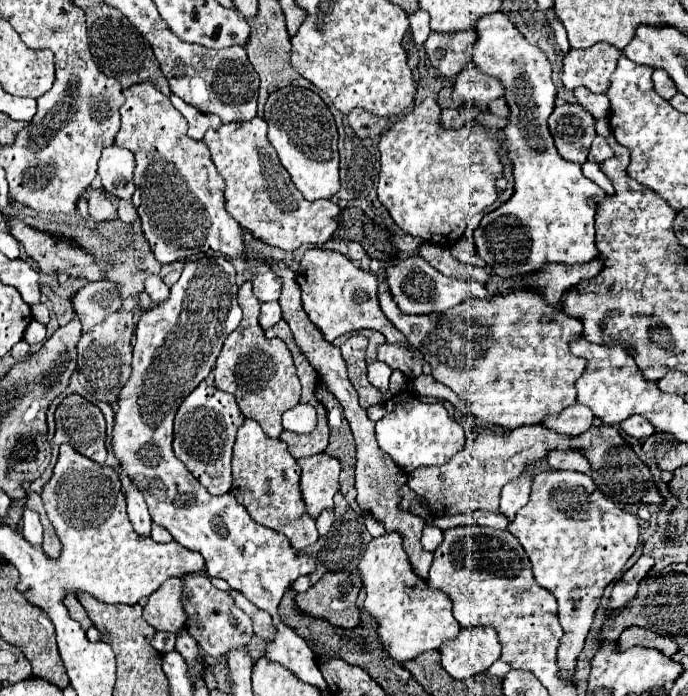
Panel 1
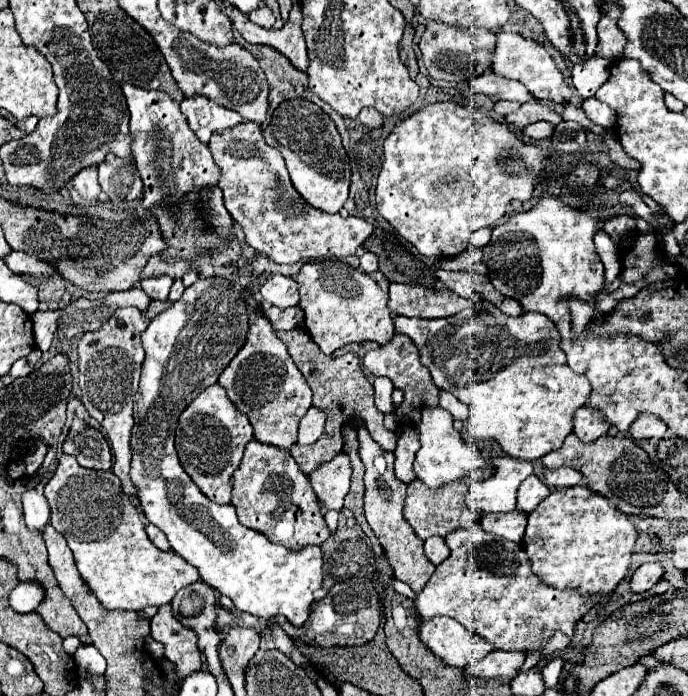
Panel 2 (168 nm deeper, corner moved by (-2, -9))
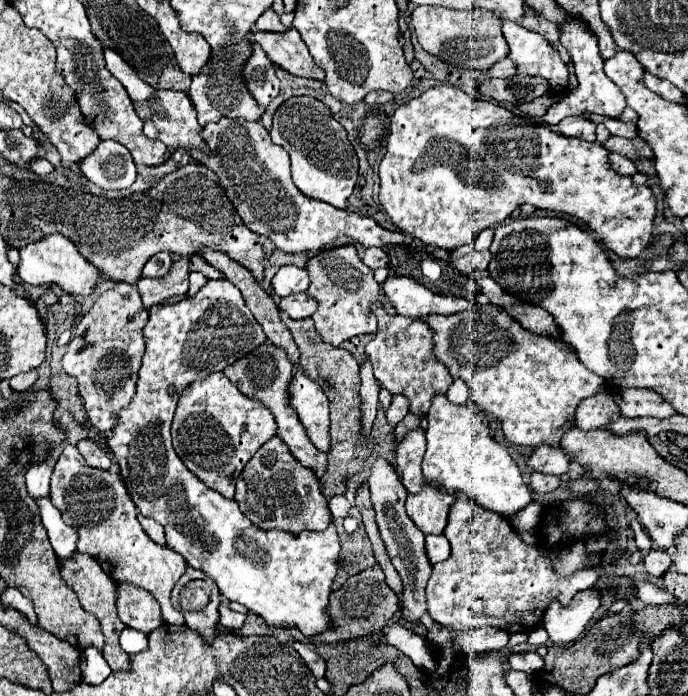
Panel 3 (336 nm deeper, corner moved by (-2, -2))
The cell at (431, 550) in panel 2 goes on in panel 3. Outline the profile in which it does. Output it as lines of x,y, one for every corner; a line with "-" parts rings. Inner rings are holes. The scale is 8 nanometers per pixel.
444,534
440,536
426,536
426,556
432,564
444,562
450,556
450,544

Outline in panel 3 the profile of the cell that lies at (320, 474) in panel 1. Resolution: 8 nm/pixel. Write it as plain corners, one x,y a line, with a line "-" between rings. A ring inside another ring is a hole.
364,356
364,362
360,366
360,396
362,396
362,410
364,410
364,426
362,426
362,434
368,436
372,430
372,422
376,418
376,410
378,410
378,392
380,392
380,384
372,374
372,364
370,360

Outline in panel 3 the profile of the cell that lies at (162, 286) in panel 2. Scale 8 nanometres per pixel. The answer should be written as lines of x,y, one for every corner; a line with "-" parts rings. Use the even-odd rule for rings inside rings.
158,252
156,256
152,256
146,262
146,266
142,270
142,276
146,276
146,278
160,278
160,276
164,276
170,270
170,266
172,266
170,252

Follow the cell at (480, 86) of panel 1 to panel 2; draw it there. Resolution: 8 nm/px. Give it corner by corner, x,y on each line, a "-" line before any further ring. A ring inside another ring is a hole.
482,73
472,81
476,93
482,93
486,97
496,97
496,99
508,99
508,101
518,101
518,103
528,103
532,101
532,93
524,89
518,81
494,75
494,73

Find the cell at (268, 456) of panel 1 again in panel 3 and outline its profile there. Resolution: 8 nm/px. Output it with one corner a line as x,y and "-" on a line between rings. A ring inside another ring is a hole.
280,438
268,440
248,462
244,474
236,482
236,496
240,510
264,530
276,528
284,532
302,532
302,530
324,530
332,522
328,504
320,494
318,478
304,468
288,450

